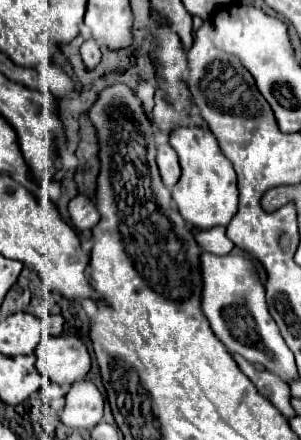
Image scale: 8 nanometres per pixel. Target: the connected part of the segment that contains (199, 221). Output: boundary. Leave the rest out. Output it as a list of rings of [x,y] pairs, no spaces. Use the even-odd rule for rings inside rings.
[[[179,128],[171,134],[169,144],[179,154],[181,178],[173,186],[171,194],[177,202],[181,216],[197,230],[209,230],[215,226],[229,226],[237,214],[237,174],[231,162],[223,156],[215,136],[209,128]]]

